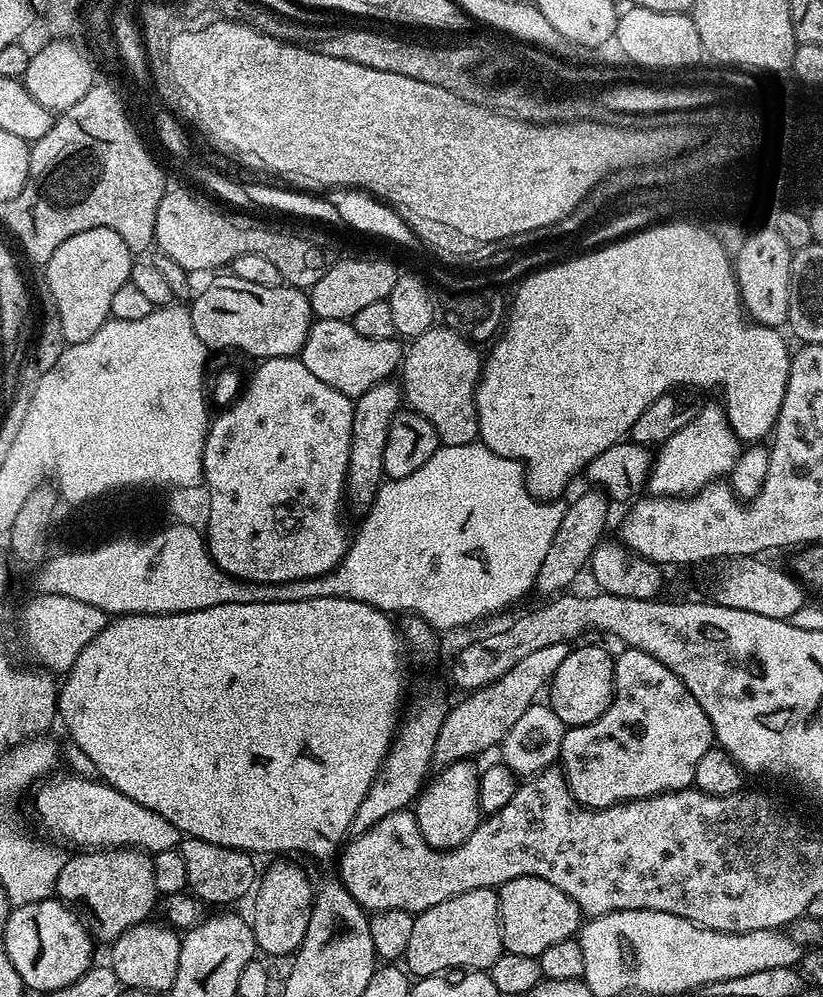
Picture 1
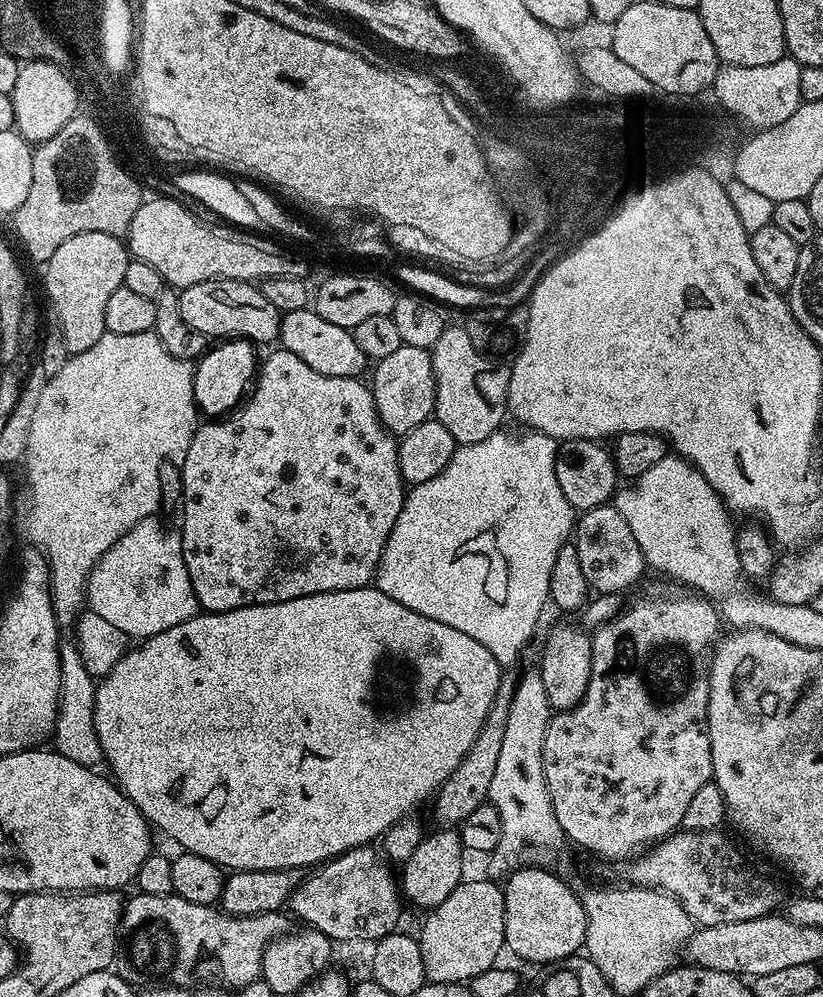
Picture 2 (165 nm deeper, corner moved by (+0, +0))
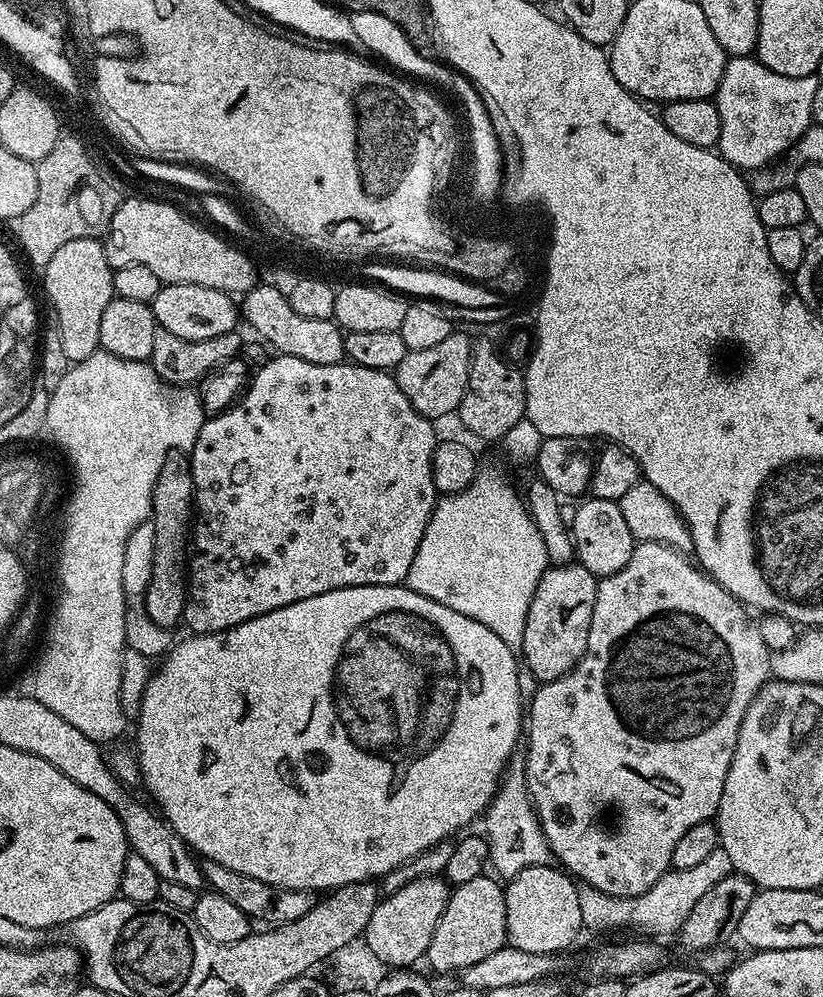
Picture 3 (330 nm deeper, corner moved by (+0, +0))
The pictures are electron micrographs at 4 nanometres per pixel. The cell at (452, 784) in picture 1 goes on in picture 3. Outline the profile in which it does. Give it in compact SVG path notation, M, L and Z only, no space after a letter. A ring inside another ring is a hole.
M440 876L418 878L402 890L385 895L379 906L366 922L363 938L371 950L377 954L381 962L389 969L412 968L428 955L430 938L434 938L434 930L438 930L438 918L442 918L442 910L446 910L446 902L450 895L447 879Z

